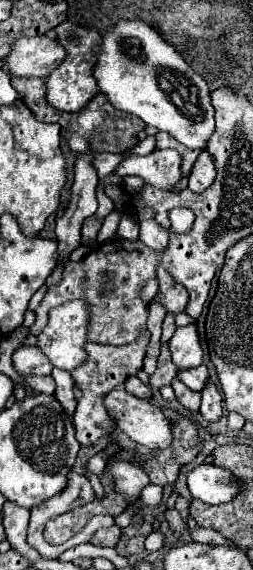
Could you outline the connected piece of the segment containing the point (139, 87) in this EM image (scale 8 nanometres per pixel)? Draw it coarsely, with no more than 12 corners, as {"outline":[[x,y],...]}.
{"outline":[[142,22],[102,38],[114,108],[190,150],[214,134],[208,84]]}

